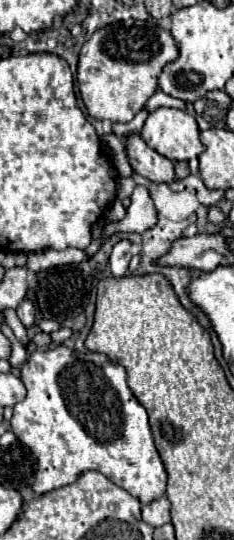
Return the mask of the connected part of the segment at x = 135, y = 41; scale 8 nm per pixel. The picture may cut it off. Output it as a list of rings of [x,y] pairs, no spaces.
[[[135,20],[131,26],[123,22],[109,24],[105,28],[99,28],[91,40],[87,40],[81,48],[79,62],[77,62],[77,86],[81,100],[89,112],[91,118],[97,120],[111,120],[111,122],[131,122],[133,116],[145,106],[145,102],[155,94],[157,90],[157,78],[165,64],[175,62],[179,56],[179,48],[171,36],[169,30],[163,30],[155,24]]]

